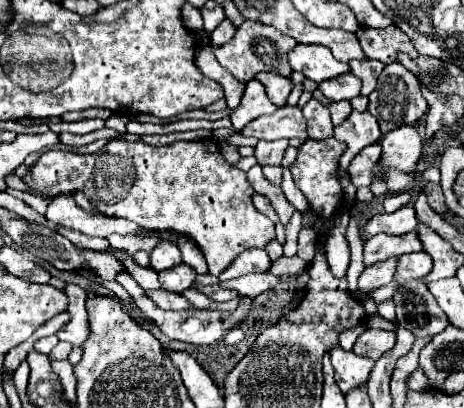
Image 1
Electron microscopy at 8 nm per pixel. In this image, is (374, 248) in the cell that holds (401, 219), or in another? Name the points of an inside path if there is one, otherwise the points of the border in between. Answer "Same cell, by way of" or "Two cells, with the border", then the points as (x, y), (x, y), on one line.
Two cells, with the border (364, 238), (370, 239), (372, 236), (375, 236), (379, 233), (401, 236), (402, 234), (407, 234), (408, 232), (416, 231)

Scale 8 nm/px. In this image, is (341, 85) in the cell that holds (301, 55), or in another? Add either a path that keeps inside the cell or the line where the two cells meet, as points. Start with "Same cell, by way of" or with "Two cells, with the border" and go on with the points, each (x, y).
Two cells, with the border (319, 85), (322, 82), (335, 78), (336, 76), (340, 76), (340, 74), (345, 74), (346, 72), (351, 71)

